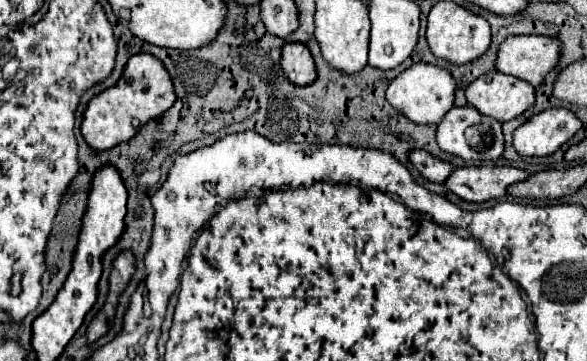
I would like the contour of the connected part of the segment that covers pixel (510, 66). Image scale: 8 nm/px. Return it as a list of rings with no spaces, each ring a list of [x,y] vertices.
[[[510,36],[500,44],[496,70],[516,76],[538,88],[544,76],[558,64],[560,42],[550,36]]]

